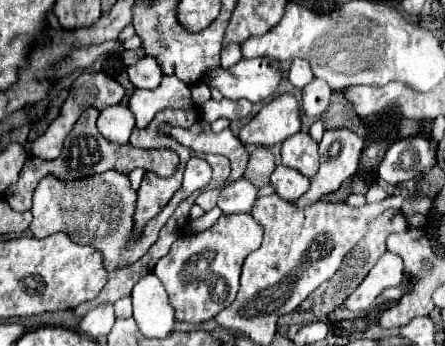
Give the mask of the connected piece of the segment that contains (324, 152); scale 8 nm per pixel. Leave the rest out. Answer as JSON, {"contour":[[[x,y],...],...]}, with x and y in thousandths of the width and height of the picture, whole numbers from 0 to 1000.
{"contour":[[[784,373],[730,379],[717,413],[717,494],[699,517],[699,546],[663,581],[663,592],[690,598],[712,587],[726,564],[757,552],[784,512],[798,506],[816,425],[816,402]]]}

